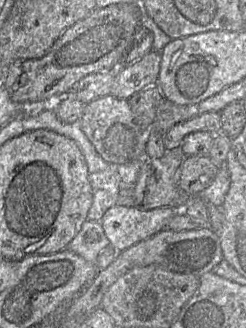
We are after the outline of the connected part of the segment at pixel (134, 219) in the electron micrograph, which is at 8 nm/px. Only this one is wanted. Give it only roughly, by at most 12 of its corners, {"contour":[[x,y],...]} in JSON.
{"contour":[[116,204],[101,219],[123,251],[167,228],[173,207]]}

